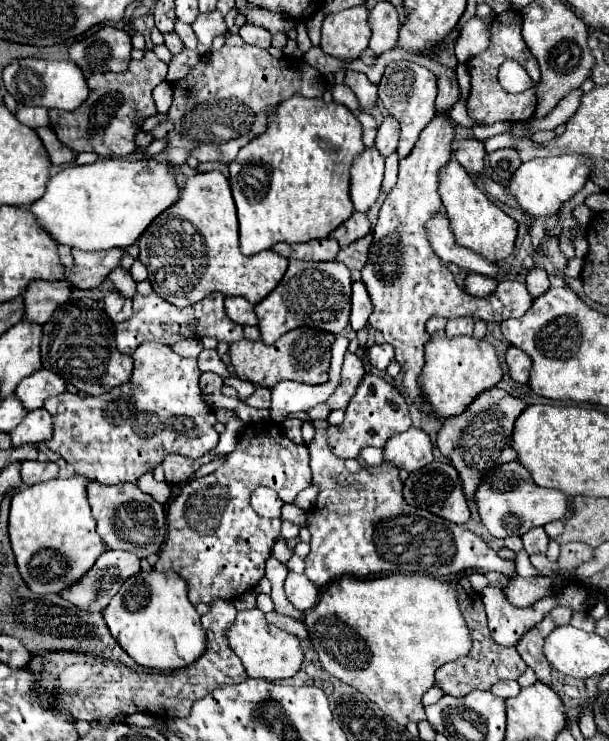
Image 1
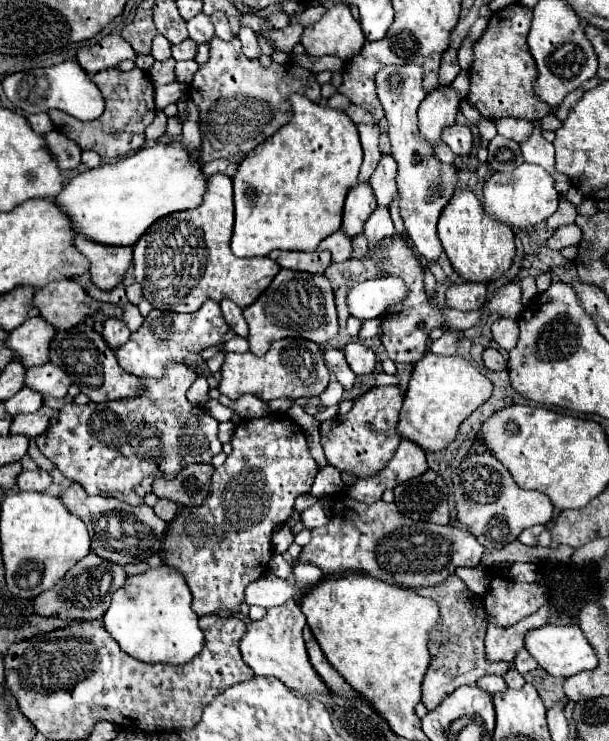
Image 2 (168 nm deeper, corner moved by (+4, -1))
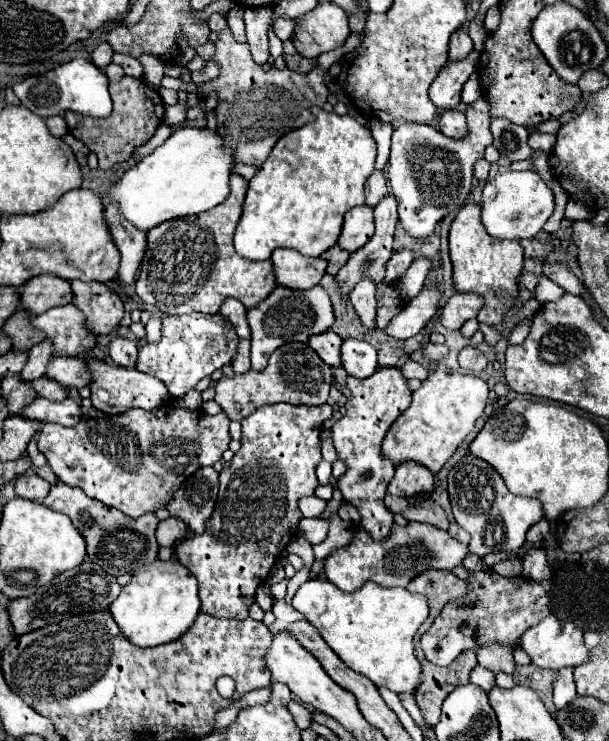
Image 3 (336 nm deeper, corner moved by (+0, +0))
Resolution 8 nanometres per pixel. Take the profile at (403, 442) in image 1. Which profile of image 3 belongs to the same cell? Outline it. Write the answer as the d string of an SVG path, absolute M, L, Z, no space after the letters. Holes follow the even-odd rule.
M400 462L396 466L392 482L388 484L386 494L408 496L418 492L432 492L432 486L434 486L434 474L426 466L418 462Z

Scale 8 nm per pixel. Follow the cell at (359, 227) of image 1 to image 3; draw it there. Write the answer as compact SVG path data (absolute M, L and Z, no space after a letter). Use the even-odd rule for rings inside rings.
M332 246L332 248L326 250L322 256L328 260L328 268L326 268L326 272L328 272L328 274L336 274L336 272L348 262L350 252L348 252L348 250L342 250L340 246Z

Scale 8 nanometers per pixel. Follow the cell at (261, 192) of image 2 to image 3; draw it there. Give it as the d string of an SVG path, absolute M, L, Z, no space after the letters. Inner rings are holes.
M318 106L312 108L312 114L316 116L314 122L288 132L276 142L268 160L248 182L244 212L234 234L234 248L242 258L268 260L274 248L292 248L304 256L316 258L338 242L346 210L364 204L364 182L374 170L376 160L376 142L370 130L348 114L340 116Z

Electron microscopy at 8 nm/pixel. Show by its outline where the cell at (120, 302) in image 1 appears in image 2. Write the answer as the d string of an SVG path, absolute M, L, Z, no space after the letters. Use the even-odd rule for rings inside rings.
M108 319L106 323L104 323L104 341L112 347L112 349L116 349L116 347L122 347L126 341L128 341L128 337L130 337L130 331L128 331L128 327L122 323L122 321L116 321L116 319Z

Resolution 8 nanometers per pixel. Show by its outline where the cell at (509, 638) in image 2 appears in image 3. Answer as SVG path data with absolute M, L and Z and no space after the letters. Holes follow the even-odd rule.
M490 644L478 648L478 664L492 670L494 674L506 672L514 674L516 662L514 662L514 648L508 644Z

